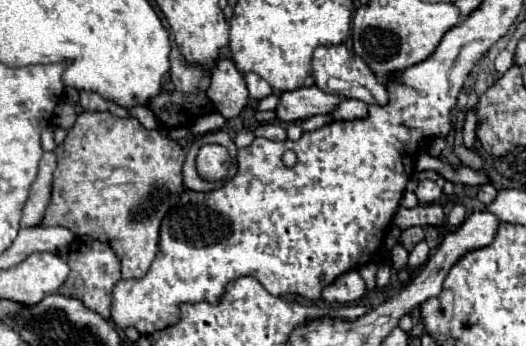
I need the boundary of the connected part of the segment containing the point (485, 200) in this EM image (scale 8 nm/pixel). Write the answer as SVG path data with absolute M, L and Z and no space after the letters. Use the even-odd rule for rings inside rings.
M482 184L480 186L480 192L478 192L478 200L484 204L484 206L488 206L494 198L496 198L496 188L492 186L492 184Z

